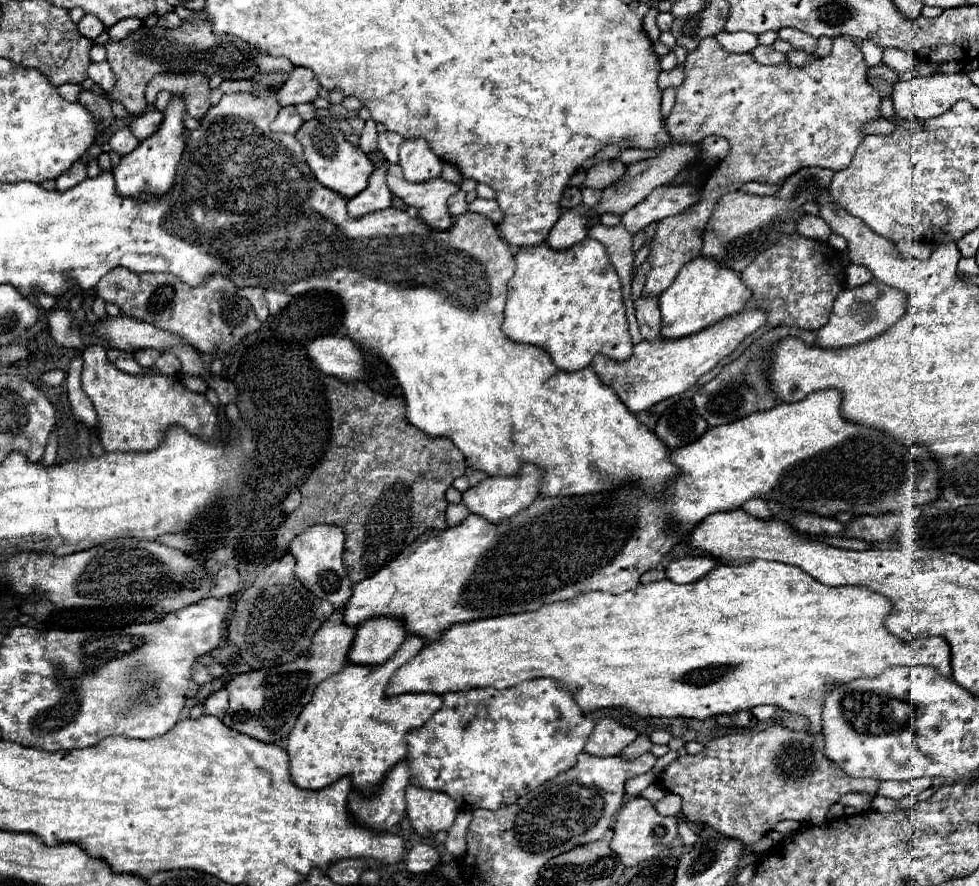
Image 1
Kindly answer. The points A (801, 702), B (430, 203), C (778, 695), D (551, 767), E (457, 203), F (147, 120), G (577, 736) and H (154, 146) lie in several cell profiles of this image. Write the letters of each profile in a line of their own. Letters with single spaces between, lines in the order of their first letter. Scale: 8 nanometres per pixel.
A C
B
D G
E
F
H

